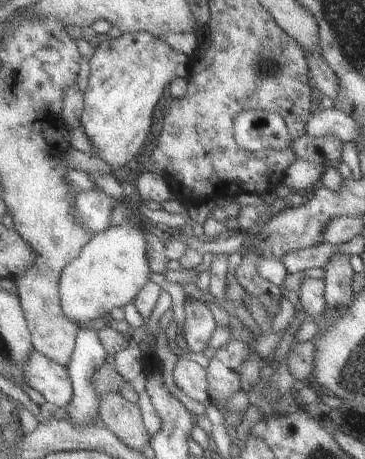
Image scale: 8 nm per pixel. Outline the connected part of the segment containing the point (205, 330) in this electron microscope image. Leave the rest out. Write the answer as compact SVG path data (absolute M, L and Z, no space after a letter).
M185 295L183 304L183 338L190 352L206 352L206 346L212 334L215 334L215 321L209 309L196 299Z

